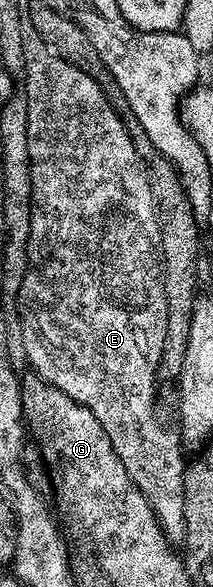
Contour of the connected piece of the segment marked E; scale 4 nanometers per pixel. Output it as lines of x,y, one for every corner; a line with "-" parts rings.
26,25
26,28
25,28
25,72
24,72
24,75
23,75
23,81
25,81
25,87
23,87
23,93
24,93
24,95
25,95
25,99
26,99
26,100
27,100
27,148
28,148
28,149
29,149
29,163
30,163
30,164
32,164
32,166
33,166
33,167
32,167
32,168
31,168
31,196
32,196
32,197
33,197
33,207
32,207
32,208
31,208
31,226
30,226
30,228
29,228
29,243
28,243
28,244
27,244
27,256
28,256
28,257
29,257
29,268
28,268
28,270
26,270
26,271
25,271
25,279
24,279
24,280
23,280
23,284
22,284
22,285
21,285
21,291
20,291
20,292
19,292
19,296
18,296
18,297
17,297
17,311
18,311
18,312
19,312
19,316
20,316
20,317
21,317
21,331
22,331
22,332
23,332
23,339
25,339
25,340
26,340
26,352
27,352
27,356
28,356
28,357
29,357
29,361
28,361
28,365
29,365
29,366
30,366
30,367
31,367
31,370
32,370
32,373
35,373
35,374
38,374
38,376
40,376
40,378
42,378
42,379
43,379
43,380
44,380
44,382
46,382
46,383
47,383
47,385
49,385
49,386
54,386
54,387
55,387
55,388
59,388
59,392
63,392
63,393
64,393
64,394
66,394
66,395
67,395
67,396
71,396
71,400
75,400
75,401
76,401
76,402
78,402
78,403
79,403
79,404
83,404
83,405
84,405
84,406
86,406
86,407
87,407
87,409
88,409
88,410
89,410
89,411
91,411
91,412
92,412
92,414
93,414
93,415
94,415
94,416
95,416
95,420
99,420
99,424
103,424
103,432
107,432
107,436
108,436
108,437
109,437
109,439
110,439
110,440
111,440
111,444
112,444
112,445
113,445
113,447
114,447
114,448
115,448
115,452
116,452
116,453
117,453
117,455
118,455
118,456
119,456
119,460
120,460
120,461
121,461
121,463
122,463
122,464
123,464
123,468
127,468
127,476
131,476
131,480
132,480
132,481
133,481
133,482
134,482
134,484
135,484
135,485
137,485
137,487
138,487
138,488
139,488
139,492
143,492
143,496
144,496
144,497
145,497
145,499
146,499
146,500
147,500
147,504
151,504
151,508
152,508
152,509
153,509
153,515
154,515
154,516
156,516
156,517
157,517
157,522
158,522
158,524
160,524
160,525
161,525
161,531
162,531
162,532
164,532
164,533
165,533
165,536
166,536
166,538
168,538
168,539
169,539
169,541
170,541
170,543
173,543
173,544
181,544
181,543
184,543
184,541
185,541
185,513
184,513
184,512
183,512
183,476
184,476
184,475
185,475
185,467
186,467
186,465
187,465
187,458
184,458
184,456
183,456
183,455
181,455
181,453
183,453
183,447
182,447
182,445
181,445
181,435
180,435
180,433
178,433
178,431
177,431
177,430
176,430
176,429
174,429
174,427
173,427
173,430
172,430
172,428
171,428
171,427
169,427
169,426
164,426
164,424
163,424
163,423
161,423
161,422
160,422
160,420
159,420
159,419
157,419
157,406
156,406
156,404
155,404
155,403
153,403
153,401
155,401
155,400
156,400
156,398
157,398
157,390
156,390
156,386
157,386
157,382
158,382
158,383
159,383
159,371
160,371
160,368
161,368
161,357
162,357
162,356
163,356
163,342
164,342
164,340
165,340
165,337
166,337
166,336
167,336
167,296
166,296
166,295
165,295
165,293
164,293
164,292
163,292
163,284
164,284
164,283
165,283
165,273
164,273
164,272
163,272
163,264
162,264
162,263
161,263
161,241
160,241
160,240
159,240
159,224
158,224
158,223
157,223
157,213
156,213
156,212
155,212
155,208
154,208
154,207
153,207
153,204
143,204
143,192
145,192
145,190
143,190
143,186
139,186
139,169
137,169
137,170
129,170
129,154
123,154
123,138
121,138
121,129
123,129
123,128
119,128
119,130
117,130
117,128
115,128
115,126
117,126
117,122
113,122
113,118
109,118
109,110
107,110
107,108
83,108
83,94
85,94
85,102
87,102
87,98
89,98
89,100
93,100
93,96
95,96
95,104
97,104
97,96
99,96
99,91
101,91
101,90
102,90
102,89
103,89
103,88
95,88
95,84
96,84
96,83
97,83
97,81
96,81
96,80
95,80
95,79
93,79
93,78
92,78
92,77
91,77
91,76
87,76
87,72
83,72
83,71
82,71
82,70
80,70
80,68
78,68
78,67
77,67
77,66
73,66
73,65
72,65
72,64
70,64
70,62
68,62
68,61
67,61
67,60
63,60
63,59
62,59
62,58
61,58
61,57
60,57
60,56
59,56
59,55
57,55
57,54
56,54
56,52
55,52
55,51
53,51
53,49
52,49
52,48
50,48
50,46
48,46
48,45
47,45
47,44
43,44
43,40
42,40
42,39
41,39
41,37
40,37
40,36
39,36
39,32
35,32
35,28
34,28
34,27
33,27
33,26
30,26
30,25

